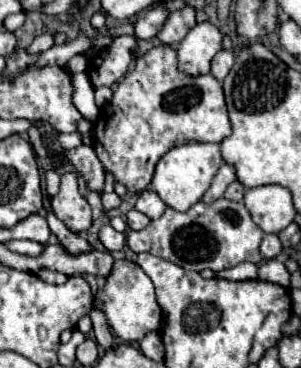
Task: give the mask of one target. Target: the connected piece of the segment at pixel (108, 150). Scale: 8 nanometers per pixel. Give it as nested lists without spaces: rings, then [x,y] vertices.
[[[171,46],[151,48],[147,54],[137,58],[135,70],[127,74],[113,92],[111,102],[107,102],[93,128],[93,148],[103,162],[103,168],[115,176],[115,182],[125,184],[125,188],[133,194],[143,192],[153,178],[153,170],[157,160],[171,150],[173,146],[181,146],[187,142],[221,142],[231,134],[231,122],[227,116],[227,106],[223,98],[221,82],[217,82],[211,74],[207,76],[189,76],[177,70],[177,54]]]

